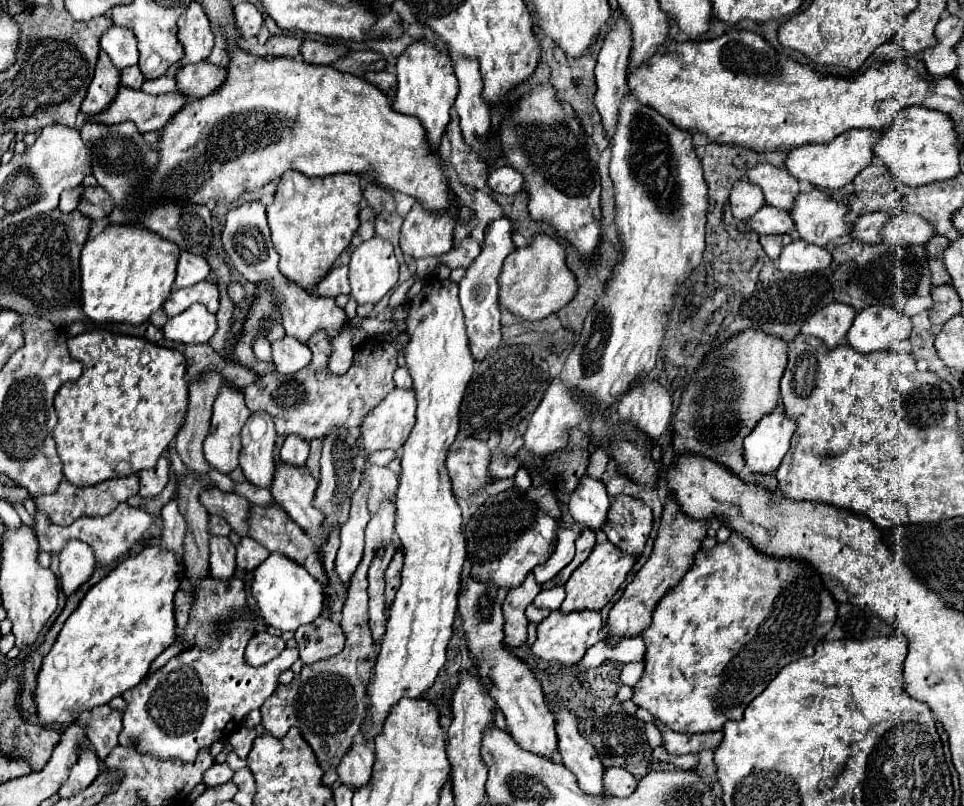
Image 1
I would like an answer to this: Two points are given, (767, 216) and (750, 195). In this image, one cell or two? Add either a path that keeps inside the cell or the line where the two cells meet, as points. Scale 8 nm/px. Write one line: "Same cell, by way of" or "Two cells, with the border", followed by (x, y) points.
Two cells, with the border (745, 220), (747, 218), (753, 217), (754, 213), (757, 213), (766, 204)

